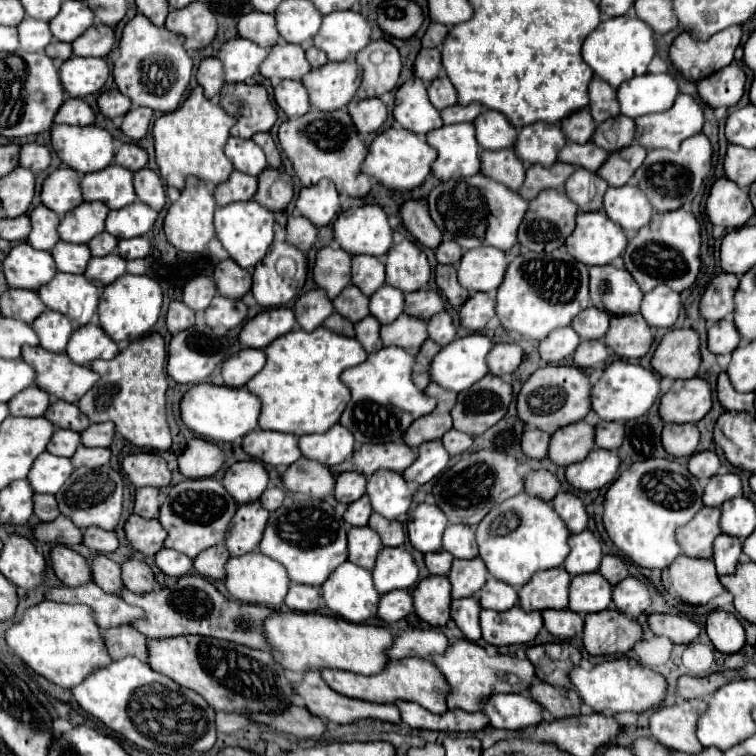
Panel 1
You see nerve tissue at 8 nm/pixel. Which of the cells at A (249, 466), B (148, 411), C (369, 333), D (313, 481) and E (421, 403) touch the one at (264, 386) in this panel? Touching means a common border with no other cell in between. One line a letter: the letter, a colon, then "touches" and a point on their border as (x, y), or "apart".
A: apart
B: apart
C: touches (361, 345)
D: apart
E: touches (348, 386)

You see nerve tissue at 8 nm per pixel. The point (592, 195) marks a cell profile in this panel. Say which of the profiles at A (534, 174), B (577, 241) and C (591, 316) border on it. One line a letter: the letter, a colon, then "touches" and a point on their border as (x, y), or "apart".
A: touches (568, 178)
B: touches (590, 211)
C: apart

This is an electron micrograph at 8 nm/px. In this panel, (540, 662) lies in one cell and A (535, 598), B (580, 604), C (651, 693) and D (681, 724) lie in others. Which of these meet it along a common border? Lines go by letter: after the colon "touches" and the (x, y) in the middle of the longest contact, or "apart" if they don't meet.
A: apart
B: apart
C: touches (569, 671)
D: apart

